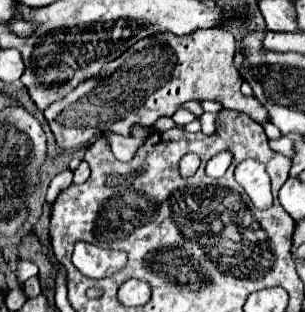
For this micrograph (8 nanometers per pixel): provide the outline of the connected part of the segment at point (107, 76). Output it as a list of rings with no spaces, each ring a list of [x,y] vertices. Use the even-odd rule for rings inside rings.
[[[197,29],[193,35],[173,35],[173,33],[161,33],[151,35],[141,41],[137,41],[133,47],[129,47],[119,59],[107,63],[95,77],[87,79],[71,91],[65,99],[53,103],[45,109],[45,117],[49,119],[49,127],[55,135],[55,141],[59,147],[79,147],[81,143],[87,143],[95,135],[103,131],[113,131],[119,135],[129,135],[131,125],[139,123],[143,127],[151,127],[159,115],[171,117],[183,103],[193,99],[211,99],[221,103],[225,109],[239,109],[253,117],[257,123],[265,125],[269,123],[269,111],[257,103],[255,97],[245,97],[239,91],[241,77],[237,69],[233,67],[233,55],[235,55],[235,39],[225,29]]]

